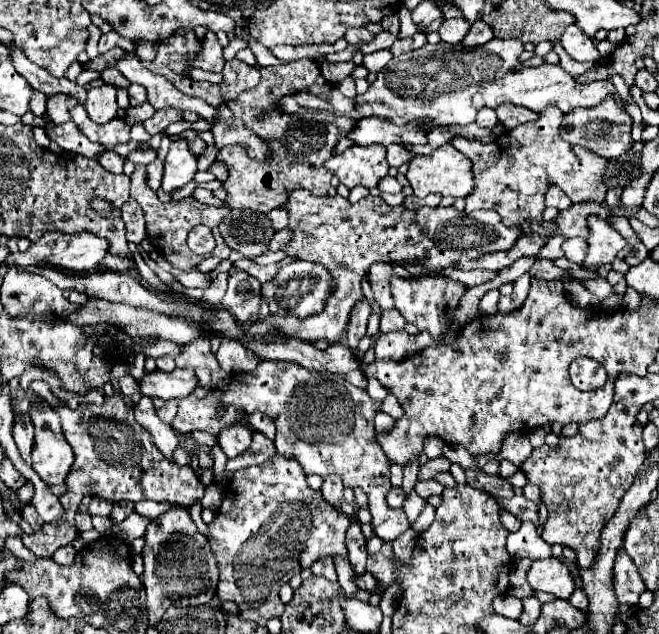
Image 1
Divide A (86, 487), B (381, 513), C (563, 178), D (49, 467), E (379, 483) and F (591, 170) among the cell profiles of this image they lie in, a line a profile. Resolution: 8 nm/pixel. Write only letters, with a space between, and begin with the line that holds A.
A
B E
C F
D

